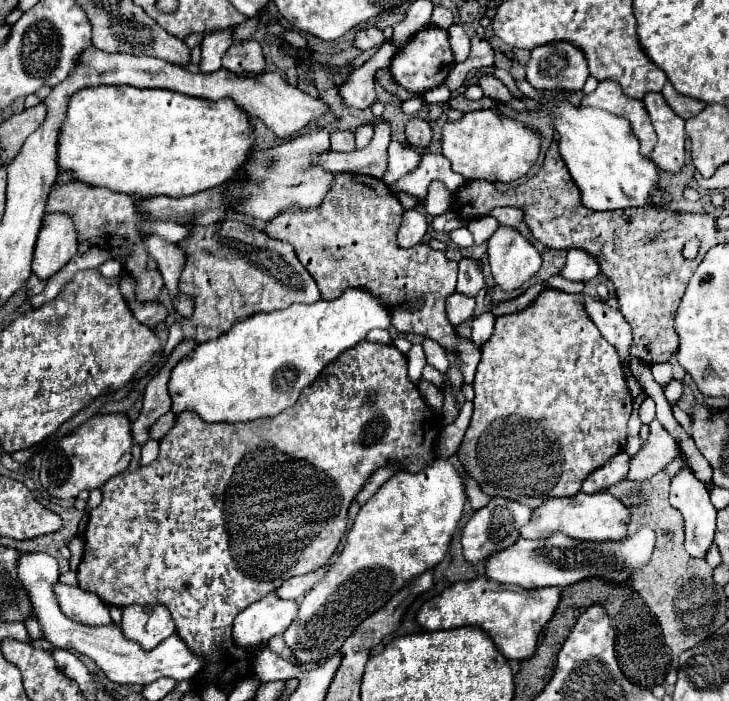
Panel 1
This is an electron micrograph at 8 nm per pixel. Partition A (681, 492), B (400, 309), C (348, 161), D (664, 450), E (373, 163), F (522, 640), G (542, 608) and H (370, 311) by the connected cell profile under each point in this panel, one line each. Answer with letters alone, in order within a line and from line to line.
A
B
C E
D
F G
H

